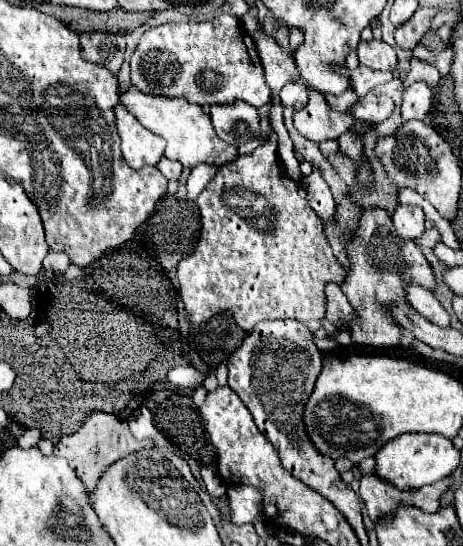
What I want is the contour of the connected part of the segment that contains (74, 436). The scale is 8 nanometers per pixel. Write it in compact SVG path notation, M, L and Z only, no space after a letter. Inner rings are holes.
M96 411L92 413L84 423L82 427L76 431L76 433L70 433L70 435L64 435L56 445L54 445L54 455L56 457L64 457L68 461L68 465L76 471L76 475L84 481L86 485L86 491L88 495L92 493L92 489L96 487L96 481L100 479L100 473L112 465L114 461L138 451L138 449L146 449L146 447L152 447L154 441L152 439L142 439L142 441L136 441L128 429L128 423L118 419L116 415L112 413L102 413L102 411Z

